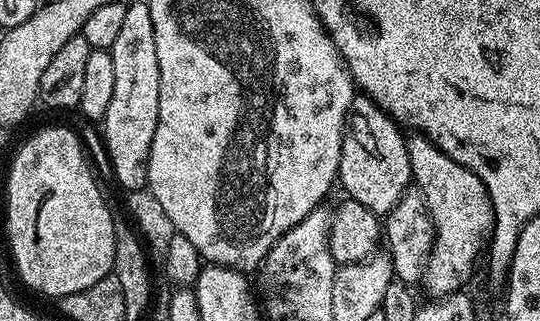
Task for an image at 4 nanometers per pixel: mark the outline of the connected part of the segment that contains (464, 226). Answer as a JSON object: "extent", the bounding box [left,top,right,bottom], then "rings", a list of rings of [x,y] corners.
{"extent":[406,132,494,299],"rings":[[[417,132],[406,138],[408,164],[413,185],[424,196],[424,204],[434,225],[434,243],[426,261],[420,283],[430,293],[431,299],[457,294],[470,282],[478,253],[483,253],[484,243],[494,224],[494,209],[486,186],[468,168],[456,164],[452,156],[440,152],[432,140]]]}

